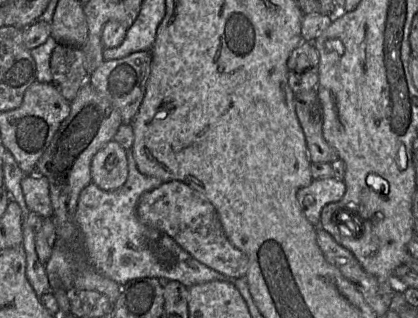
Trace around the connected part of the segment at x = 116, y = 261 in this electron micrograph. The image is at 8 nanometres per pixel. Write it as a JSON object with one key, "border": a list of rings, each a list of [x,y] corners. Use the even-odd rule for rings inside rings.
{"border":[[[127,149],[128,178],[125,184],[114,191],[104,191],[91,182],[80,193],[75,220],[84,234],[85,247],[90,264],[105,277],[117,282],[120,286],[140,278],[158,278],[160,280],[175,280],[189,288],[196,284],[210,281],[226,281],[235,284],[235,278],[227,277],[216,270],[209,268],[193,258],[176,241],[166,233],[142,223],[137,215],[136,208],[140,197],[157,187],[163,181],[156,177],[142,174],[136,165],[132,149]]]}

